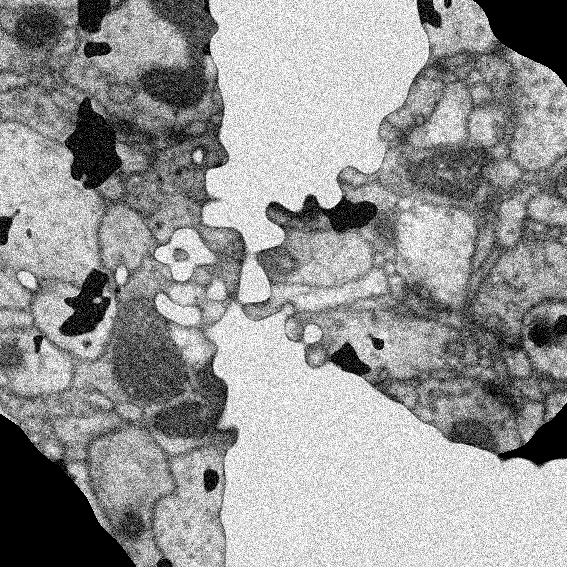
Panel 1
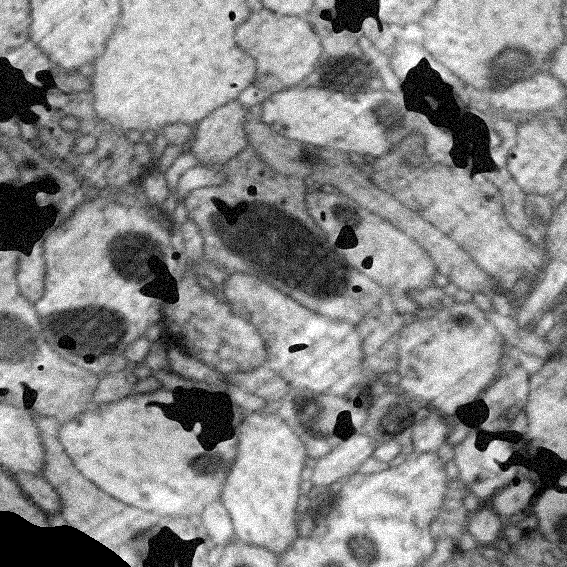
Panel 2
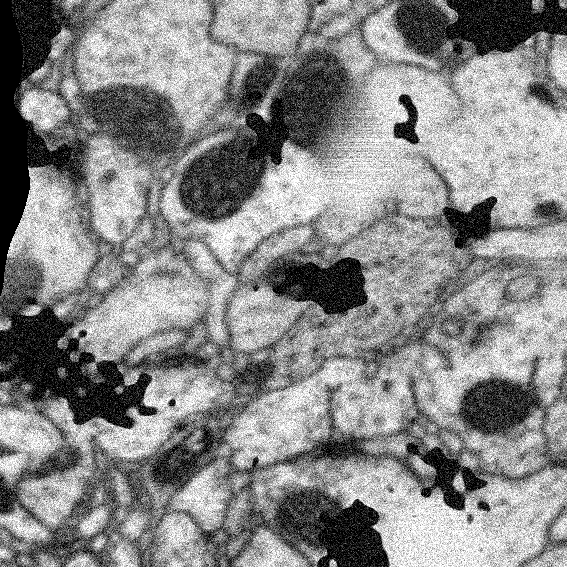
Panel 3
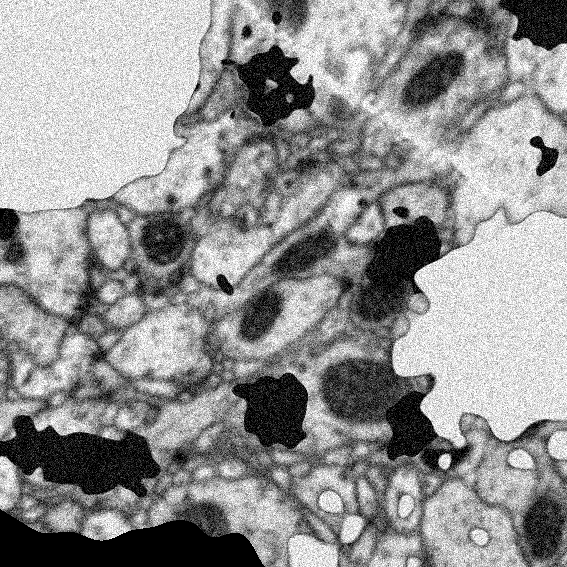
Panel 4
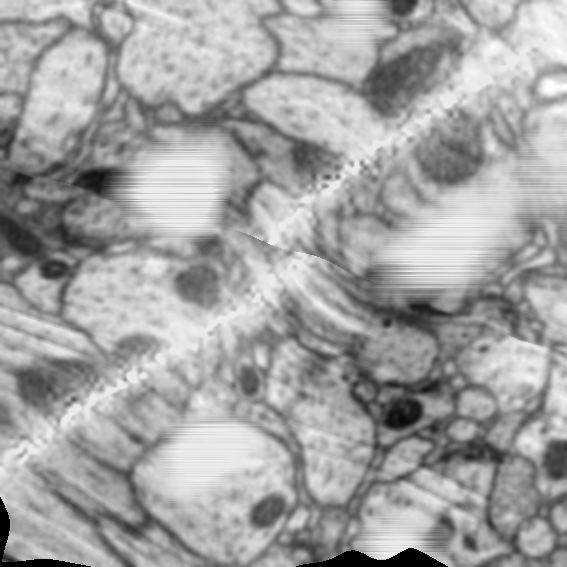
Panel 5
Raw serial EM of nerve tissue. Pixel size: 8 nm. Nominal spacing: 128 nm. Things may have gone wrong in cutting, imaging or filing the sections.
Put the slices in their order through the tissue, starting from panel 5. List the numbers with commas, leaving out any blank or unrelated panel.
5, 4, 2, 1, 3

